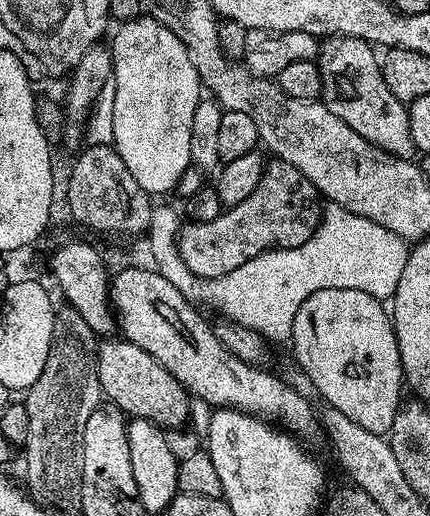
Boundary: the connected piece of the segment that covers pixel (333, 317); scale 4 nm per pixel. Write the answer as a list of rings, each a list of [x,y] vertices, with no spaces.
[[[320,288],[315,294],[311,294],[305,299],[303,306],[299,306],[299,314],[295,314],[295,326],[291,337],[292,344],[293,356],[297,359],[296,367],[305,372],[307,378],[314,384],[316,395],[320,398],[322,396],[326,405],[334,407],[335,410],[345,414],[351,422],[355,422],[355,425],[361,426],[365,430],[373,431],[379,436],[384,437],[391,430],[391,422],[395,422],[397,407],[401,405],[403,399],[403,393],[401,393],[401,388],[403,389],[403,373],[401,371],[399,346],[393,333],[393,321],[386,305],[382,301],[377,300],[363,290],[355,290],[354,288]]]

